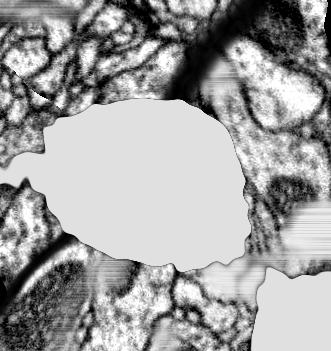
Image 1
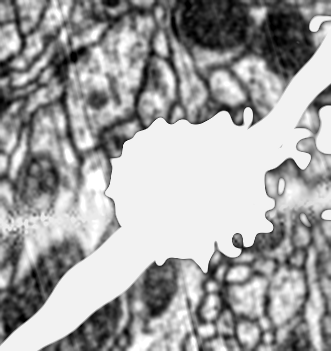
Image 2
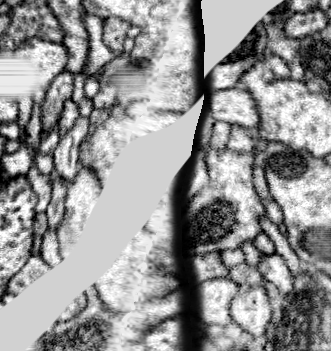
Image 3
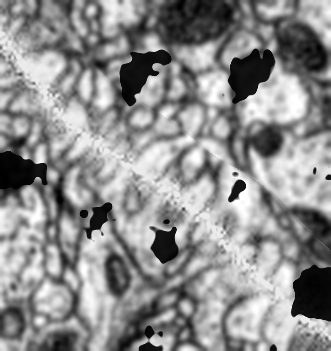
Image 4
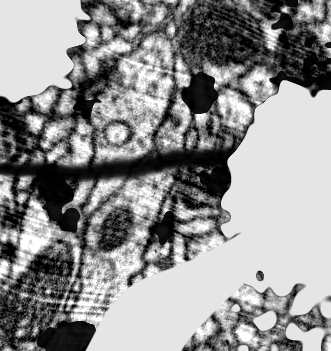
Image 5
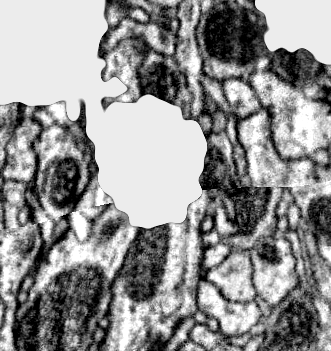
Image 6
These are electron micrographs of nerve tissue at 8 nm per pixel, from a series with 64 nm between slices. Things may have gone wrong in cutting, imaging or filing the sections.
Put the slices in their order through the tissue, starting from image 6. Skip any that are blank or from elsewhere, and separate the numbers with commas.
6, 1, 2, 5, 3, 4

